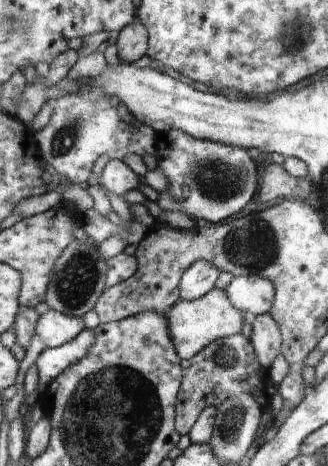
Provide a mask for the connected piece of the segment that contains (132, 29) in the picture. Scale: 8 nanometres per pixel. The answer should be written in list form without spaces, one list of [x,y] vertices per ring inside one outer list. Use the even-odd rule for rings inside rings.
[[[137,19],[124,26],[115,46],[121,62],[133,63],[142,58],[147,52],[147,34],[144,26]]]

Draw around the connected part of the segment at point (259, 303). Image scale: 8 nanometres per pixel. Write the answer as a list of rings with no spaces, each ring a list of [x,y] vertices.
[[[234,276],[225,289],[230,302],[242,310],[245,316],[256,317],[267,314],[273,308],[275,287],[262,276]]]

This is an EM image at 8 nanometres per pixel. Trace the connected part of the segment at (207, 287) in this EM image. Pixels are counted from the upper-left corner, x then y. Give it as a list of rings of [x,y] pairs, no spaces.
[[[206,260],[194,262],[180,276],[178,292],[181,300],[190,301],[202,298],[215,288],[215,282],[221,271]]]

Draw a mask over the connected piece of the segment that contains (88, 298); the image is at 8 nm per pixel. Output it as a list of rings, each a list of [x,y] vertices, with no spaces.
[[[77,239],[72,240],[62,250],[62,254],[56,258],[56,262],[52,266],[48,290],[44,292],[44,302],[54,312],[83,318],[86,312],[94,309],[98,296],[106,287],[107,271],[106,258],[96,243],[92,242],[91,239],[87,239],[85,242]]]

